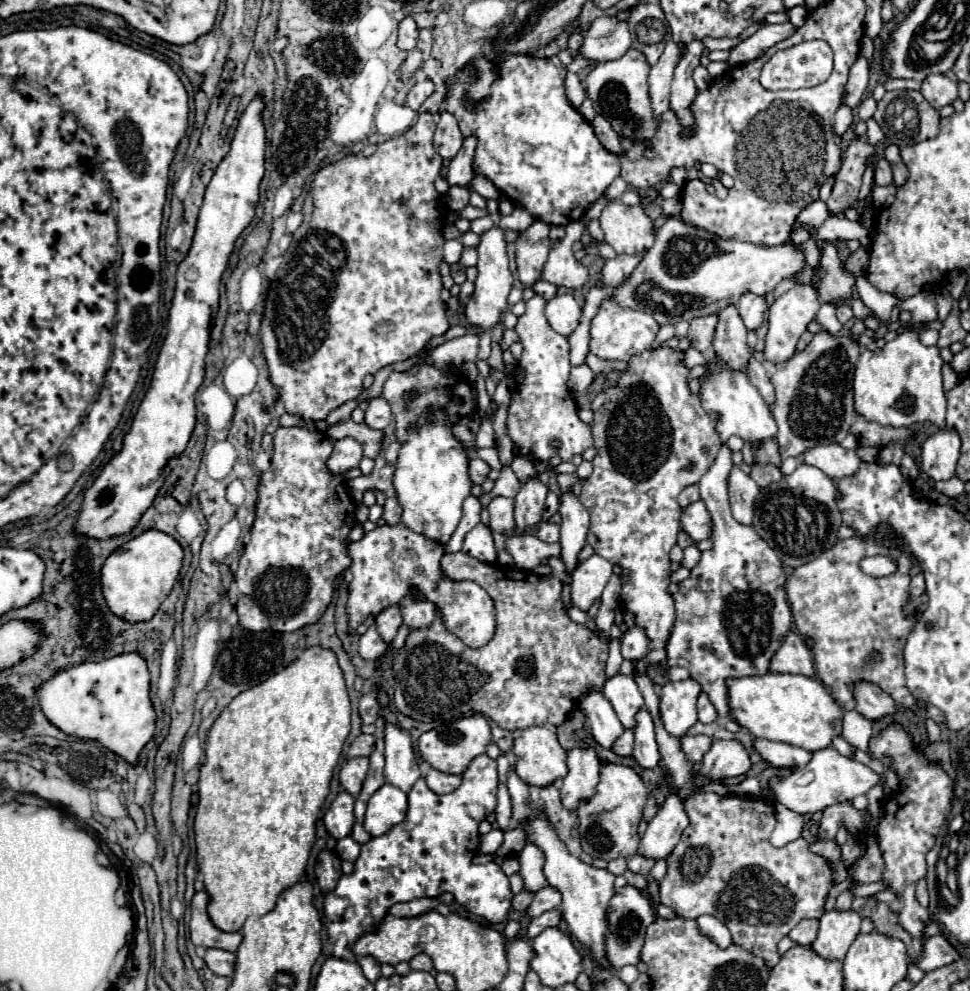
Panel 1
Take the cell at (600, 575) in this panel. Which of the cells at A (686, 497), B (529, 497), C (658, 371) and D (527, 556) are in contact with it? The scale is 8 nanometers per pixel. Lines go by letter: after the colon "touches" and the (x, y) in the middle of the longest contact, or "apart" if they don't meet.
A: apart
B: apart
C: touches (604, 558)
D: apart

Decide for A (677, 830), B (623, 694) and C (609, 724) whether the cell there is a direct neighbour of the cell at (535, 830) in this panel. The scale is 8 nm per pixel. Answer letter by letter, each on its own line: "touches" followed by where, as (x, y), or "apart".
A: apart
B: apart
C: apart

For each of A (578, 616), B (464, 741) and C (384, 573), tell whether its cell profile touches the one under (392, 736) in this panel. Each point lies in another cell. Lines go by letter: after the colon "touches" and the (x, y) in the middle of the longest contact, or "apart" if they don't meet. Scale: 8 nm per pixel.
A: apart
B: touches (416, 754)
C: apart

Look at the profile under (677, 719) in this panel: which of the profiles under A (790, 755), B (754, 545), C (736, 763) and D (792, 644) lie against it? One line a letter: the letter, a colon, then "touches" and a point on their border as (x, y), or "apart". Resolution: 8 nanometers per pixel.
A: apart
B: touches (698, 682)
C: apart
D: apart

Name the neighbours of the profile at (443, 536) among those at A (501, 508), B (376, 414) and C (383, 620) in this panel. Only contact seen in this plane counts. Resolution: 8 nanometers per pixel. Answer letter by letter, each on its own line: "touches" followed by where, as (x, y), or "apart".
A: apart
B: touches (390, 410)
C: apart

